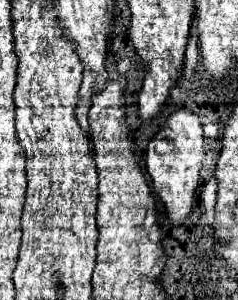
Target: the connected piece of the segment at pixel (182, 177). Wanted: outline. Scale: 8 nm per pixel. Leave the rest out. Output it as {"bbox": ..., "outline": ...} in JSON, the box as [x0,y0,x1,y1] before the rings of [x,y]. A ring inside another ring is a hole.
{"bbox":[146,110,204,226],"outline":[[[178,110],[170,114],[164,128],[148,144],[146,170],[152,178],[152,188],[164,202],[166,218],[172,226],[182,226],[192,208],[196,206],[196,188],[200,184],[200,162],[204,158],[202,150],[202,122],[196,114],[188,110]]]}

